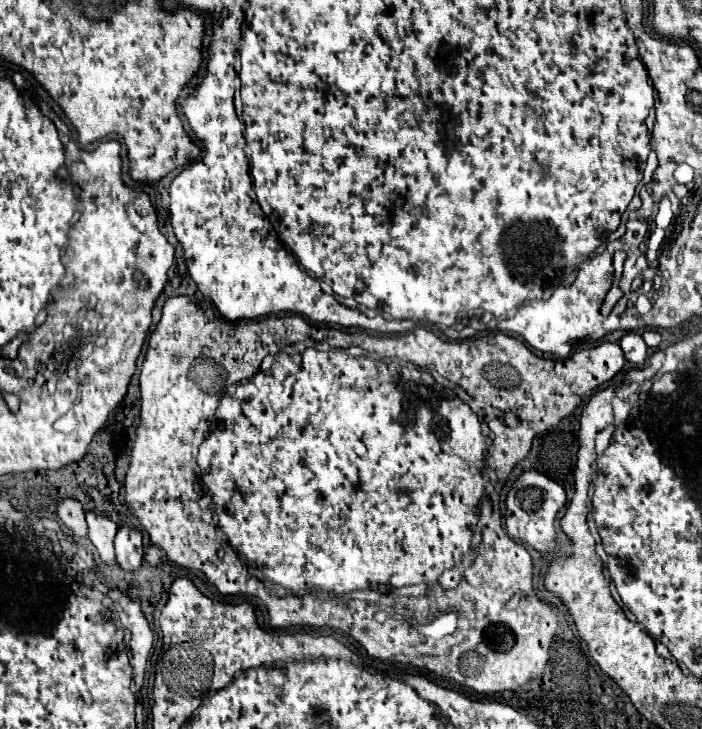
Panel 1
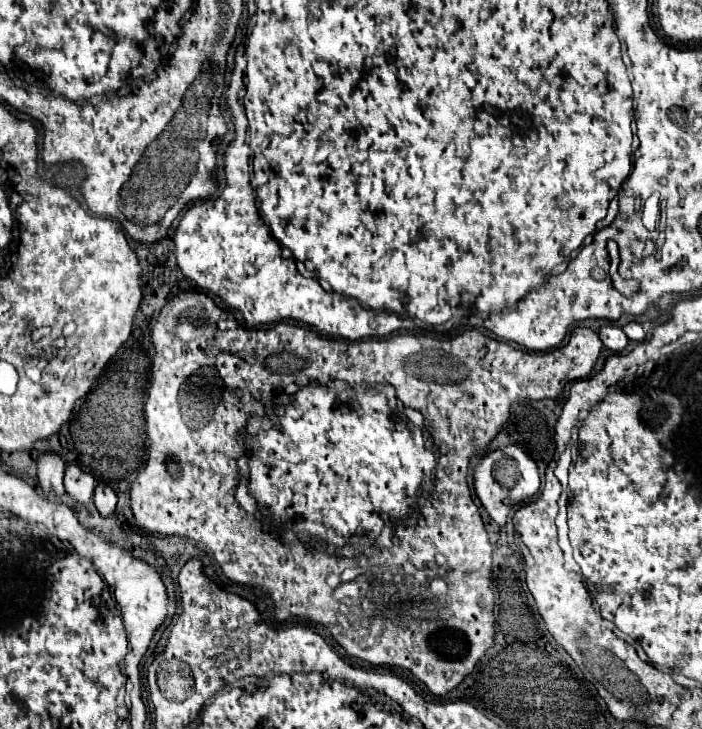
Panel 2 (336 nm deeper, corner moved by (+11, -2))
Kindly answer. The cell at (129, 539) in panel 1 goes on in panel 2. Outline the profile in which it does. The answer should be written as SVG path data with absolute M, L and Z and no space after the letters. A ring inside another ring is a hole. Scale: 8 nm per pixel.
M97 482L95 486L95 494L93 494L93 502L99 510L101 516L111 516L115 512L115 504L117 504L117 494L115 490L105 484L105 482Z

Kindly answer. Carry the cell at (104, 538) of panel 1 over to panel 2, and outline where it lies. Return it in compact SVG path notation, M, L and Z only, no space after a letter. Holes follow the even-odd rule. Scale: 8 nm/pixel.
M69 462L65 466L65 490L77 504L87 504L93 500L95 484L97 484L95 476L81 470L77 464Z

